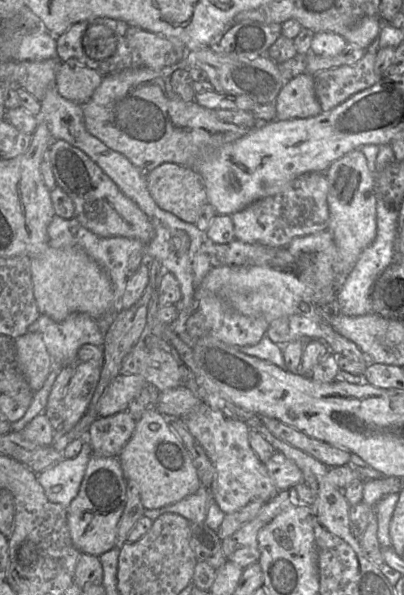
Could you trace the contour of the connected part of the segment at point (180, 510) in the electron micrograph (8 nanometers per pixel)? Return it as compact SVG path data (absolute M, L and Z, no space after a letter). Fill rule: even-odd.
M201 485L194 494L191 494L174 504L159 509L145 509L144 517L154 521L162 514L174 513L183 516L191 522L203 523L207 516L209 497L209 490Z

